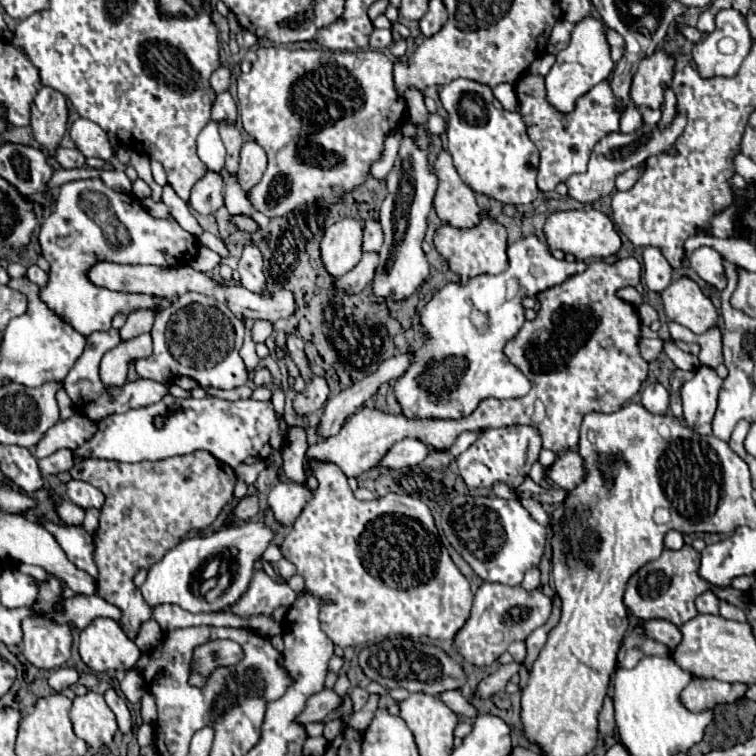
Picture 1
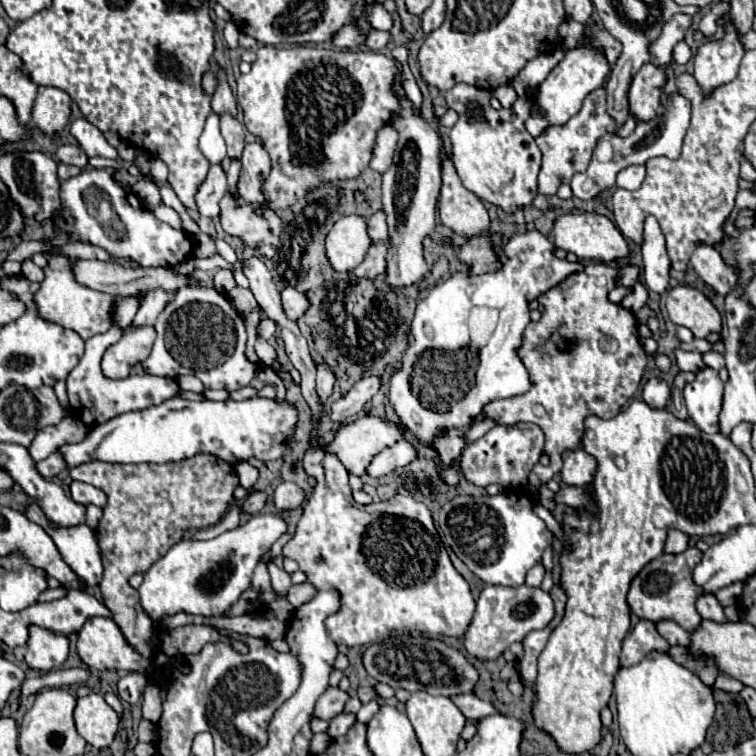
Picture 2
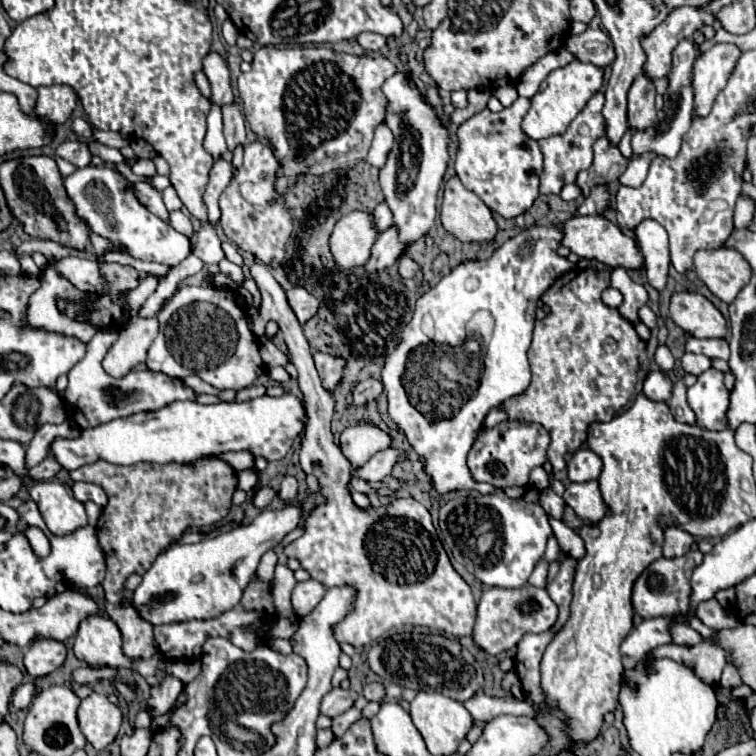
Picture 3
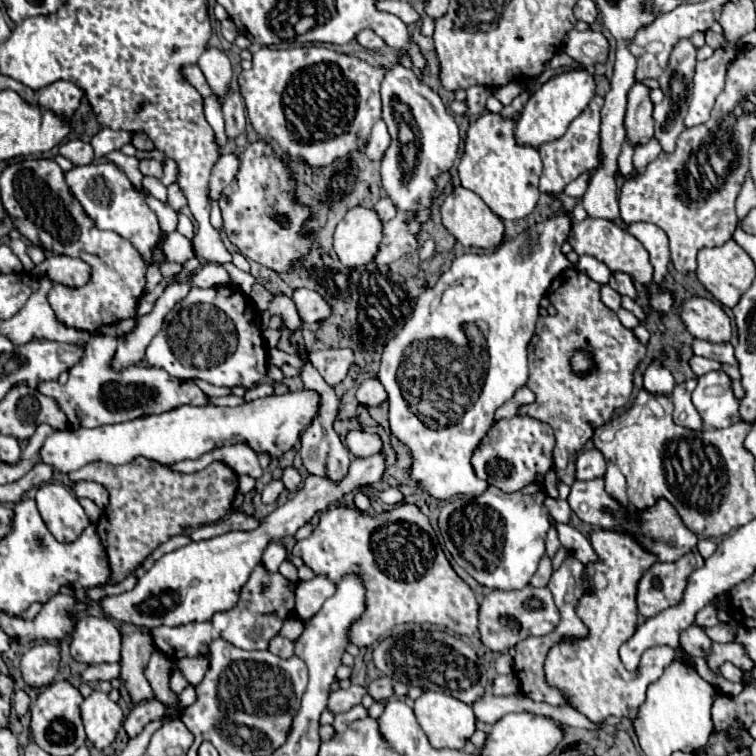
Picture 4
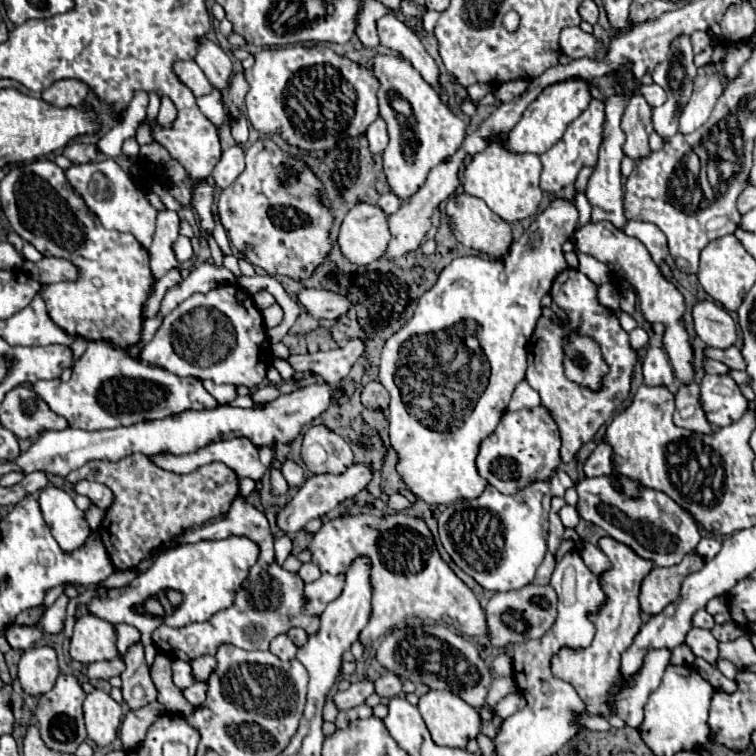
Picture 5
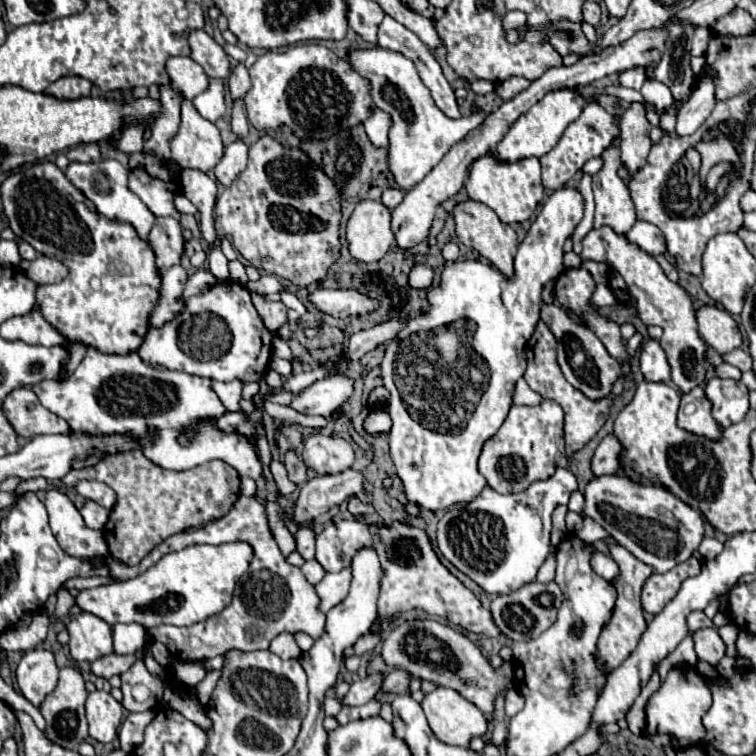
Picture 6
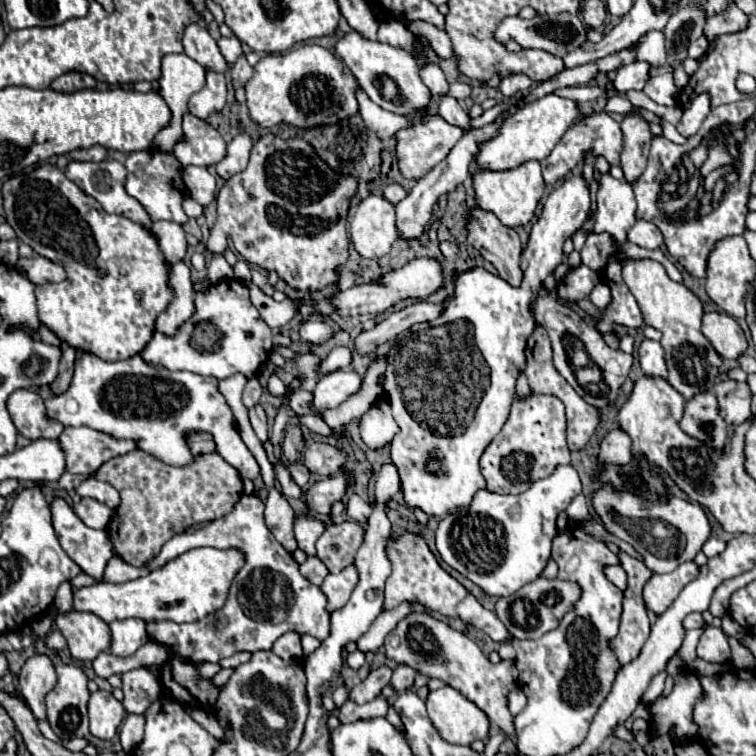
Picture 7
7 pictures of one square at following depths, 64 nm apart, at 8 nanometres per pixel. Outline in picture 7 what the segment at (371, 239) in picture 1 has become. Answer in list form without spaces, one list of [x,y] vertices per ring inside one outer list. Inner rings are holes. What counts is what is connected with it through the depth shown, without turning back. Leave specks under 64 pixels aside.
[[[392,182],[392,184],[388,184],[388,186],[384,188],[384,198],[388,198],[388,200],[394,202],[394,204],[398,204],[400,200],[406,198],[406,190],[404,190],[398,182]]]

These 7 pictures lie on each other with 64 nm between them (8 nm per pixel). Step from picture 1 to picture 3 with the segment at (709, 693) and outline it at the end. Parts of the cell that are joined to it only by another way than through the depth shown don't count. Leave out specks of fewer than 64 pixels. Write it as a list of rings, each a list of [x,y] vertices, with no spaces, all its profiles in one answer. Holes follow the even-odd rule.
[[[726,664],[724,672],[722,672],[722,680],[720,680],[720,686],[722,688],[732,688],[732,686],[740,686],[742,680],[740,680],[740,674],[738,674],[738,668],[734,664]]]

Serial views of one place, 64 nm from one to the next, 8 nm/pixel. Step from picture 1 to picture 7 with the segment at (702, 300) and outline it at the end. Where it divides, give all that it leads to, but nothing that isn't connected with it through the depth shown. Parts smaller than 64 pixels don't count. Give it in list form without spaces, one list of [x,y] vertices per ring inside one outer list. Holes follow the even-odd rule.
[[[724,312],[704,314],[702,332],[712,342],[712,346],[716,348],[716,352],[722,358],[736,360],[738,356],[742,356],[748,350],[748,342],[746,342],[742,328],[738,326],[738,322],[732,316]]]

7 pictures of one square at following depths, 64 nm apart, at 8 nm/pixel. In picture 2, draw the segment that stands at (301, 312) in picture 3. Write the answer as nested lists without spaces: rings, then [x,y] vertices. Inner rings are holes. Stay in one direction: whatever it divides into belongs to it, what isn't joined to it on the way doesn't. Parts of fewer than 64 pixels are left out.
[[[284,288],[282,290],[282,306],[284,306],[288,318],[298,320],[310,308],[310,300],[306,298],[306,294],[302,294],[302,292],[294,290],[294,288]]]

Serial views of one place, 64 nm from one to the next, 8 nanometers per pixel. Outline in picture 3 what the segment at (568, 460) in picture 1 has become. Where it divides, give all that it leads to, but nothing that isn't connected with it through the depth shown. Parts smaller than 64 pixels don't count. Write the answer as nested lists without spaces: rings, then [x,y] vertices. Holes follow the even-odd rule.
[[[590,448],[578,450],[568,462],[568,478],[572,482],[588,482],[598,480],[602,472],[602,458],[594,454]]]

